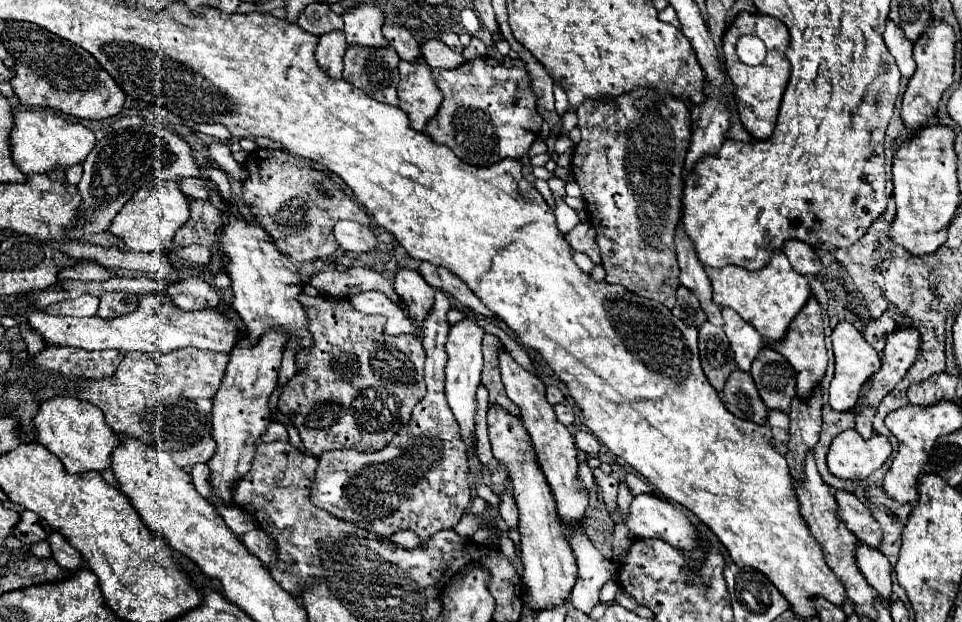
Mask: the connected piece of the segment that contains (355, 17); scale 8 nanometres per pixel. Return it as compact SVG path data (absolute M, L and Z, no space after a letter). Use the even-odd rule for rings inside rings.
M364 3L356 9L350 9L344 17L344 33L348 45L380 49L388 41L382 35L382 11L372 3Z

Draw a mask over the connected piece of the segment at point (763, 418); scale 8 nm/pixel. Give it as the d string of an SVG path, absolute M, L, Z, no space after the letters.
M734 369L732 377L726 381L722 395L724 395L722 401L732 415L760 425L768 423L768 407L760 401L758 389L750 373L742 373L740 369Z

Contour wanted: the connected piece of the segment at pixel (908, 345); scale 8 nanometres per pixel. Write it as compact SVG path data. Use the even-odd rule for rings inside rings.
M900 327L896 329L888 339L886 339L886 347L882 351L882 367L880 371L870 377L870 381L866 383L864 387L864 393L862 393L862 399L856 409L856 431L868 439L874 435L874 429L872 429L872 419L874 419L874 413L880 405L880 401L896 387L896 383L906 375L906 371L910 369L910 365L916 361L916 355L918 355L918 349L920 349L920 331L918 329L912 329L912 327Z

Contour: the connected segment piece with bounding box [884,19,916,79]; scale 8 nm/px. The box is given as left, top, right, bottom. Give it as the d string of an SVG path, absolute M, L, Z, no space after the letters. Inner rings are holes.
M890 19L886 21L884 43L886 43L888 51L892 53L892 57L896 59L896 63L902 71L902 77L910 79L914 75L914 69L916 69L916 63L914 63L914 57L912 57L912 41L906 39L902 29Z

